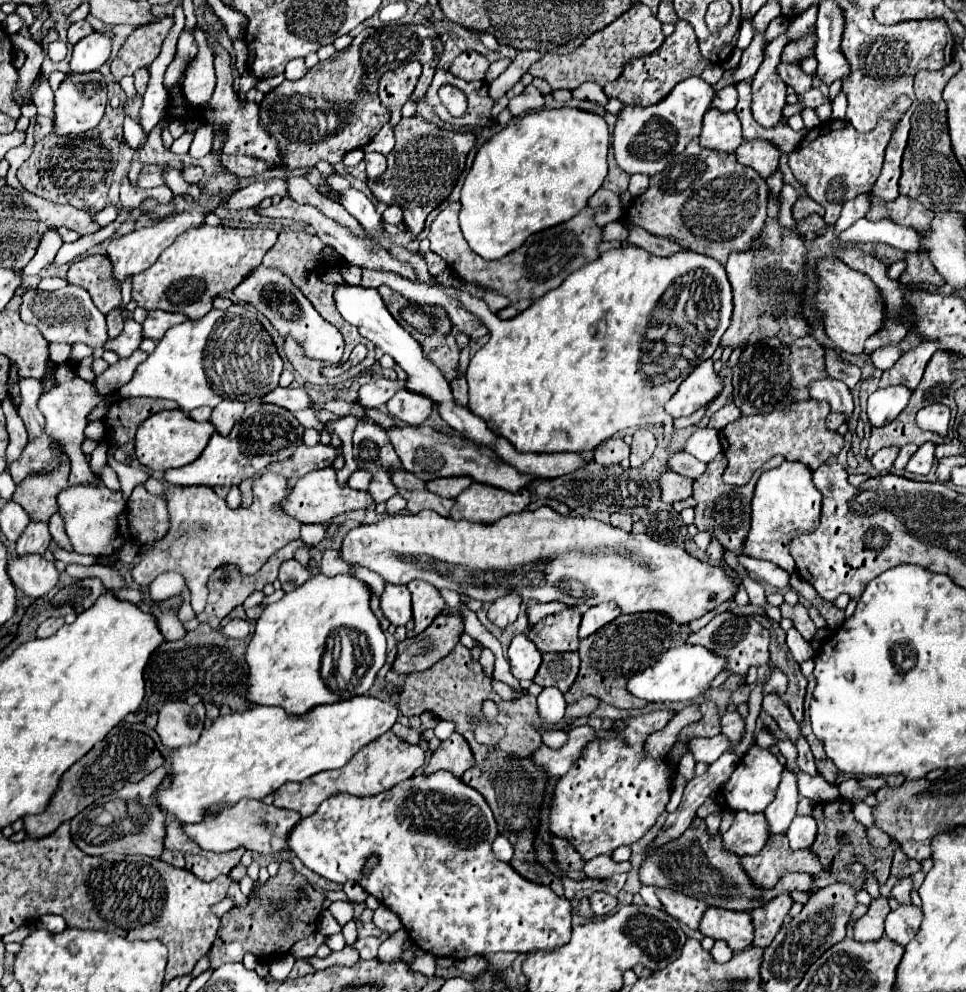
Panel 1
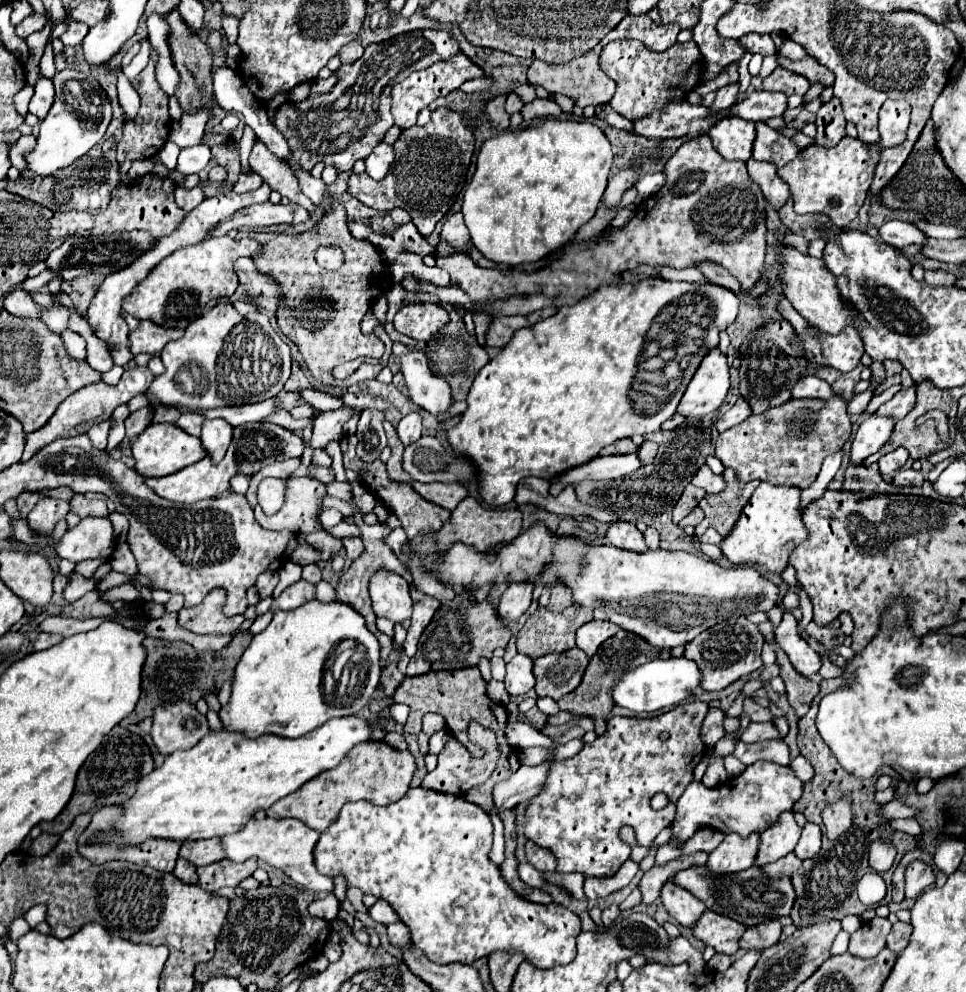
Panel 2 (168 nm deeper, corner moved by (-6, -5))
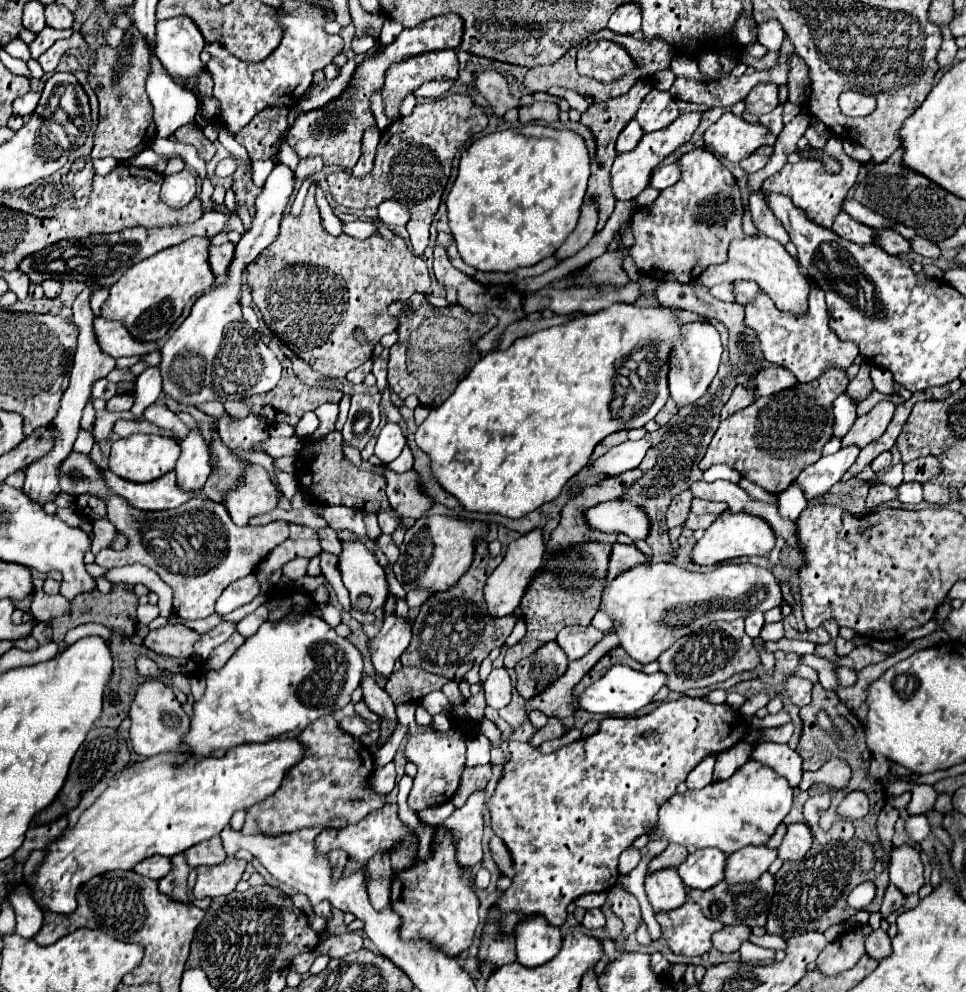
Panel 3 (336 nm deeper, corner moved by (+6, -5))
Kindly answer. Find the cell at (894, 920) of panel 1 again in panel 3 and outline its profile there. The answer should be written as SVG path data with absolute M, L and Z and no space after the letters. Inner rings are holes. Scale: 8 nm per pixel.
M876 929L868 935L866 939L866 955L876 959L876 961L882 961L884 957L888 957L892 951L892 945L890 945L890 937L886 931L882 929Z

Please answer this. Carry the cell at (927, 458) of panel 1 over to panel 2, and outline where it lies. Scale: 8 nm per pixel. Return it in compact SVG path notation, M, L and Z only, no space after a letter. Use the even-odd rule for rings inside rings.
M900 469L896 475L894 475L894 485L922 485L926 481L924 473L922 471L916 471L916 469Z

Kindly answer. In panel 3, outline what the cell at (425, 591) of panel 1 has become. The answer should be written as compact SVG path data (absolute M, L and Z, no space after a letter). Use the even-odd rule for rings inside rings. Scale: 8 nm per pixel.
M388 615L384 619L380 633L368 643L376 673L388 679L394 671L396 659L406 651L408 645L410 645L410 625L396 615Z

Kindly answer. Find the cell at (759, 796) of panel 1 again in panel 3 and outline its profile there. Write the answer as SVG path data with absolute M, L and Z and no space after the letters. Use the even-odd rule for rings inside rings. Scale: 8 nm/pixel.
M748 761L726 781L670 797L660 807L658 835L684 847L714 847L724 855L732 855L748 845L766 845L790 811L792 793L788 781L774 769L760 761Z

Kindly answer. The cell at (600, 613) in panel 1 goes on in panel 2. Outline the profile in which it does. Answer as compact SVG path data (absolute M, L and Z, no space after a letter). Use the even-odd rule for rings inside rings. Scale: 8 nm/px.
M588 621L582 625L576 633L576 645L592 657L600 643L604 643L608 637L612 637L620 627L616 627L612 621Z

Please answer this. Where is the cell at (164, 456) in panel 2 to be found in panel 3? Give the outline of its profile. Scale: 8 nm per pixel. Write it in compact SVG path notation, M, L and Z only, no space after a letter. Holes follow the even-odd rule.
M132 435L132 437L118 439L112 443L112 451L108 457L108 469L126 481L148 483L148 481L154 481L154 479L166 475L168 471L172 471L178 457L180 457L180 445L178 445L178 441L174 441L170 437Z

